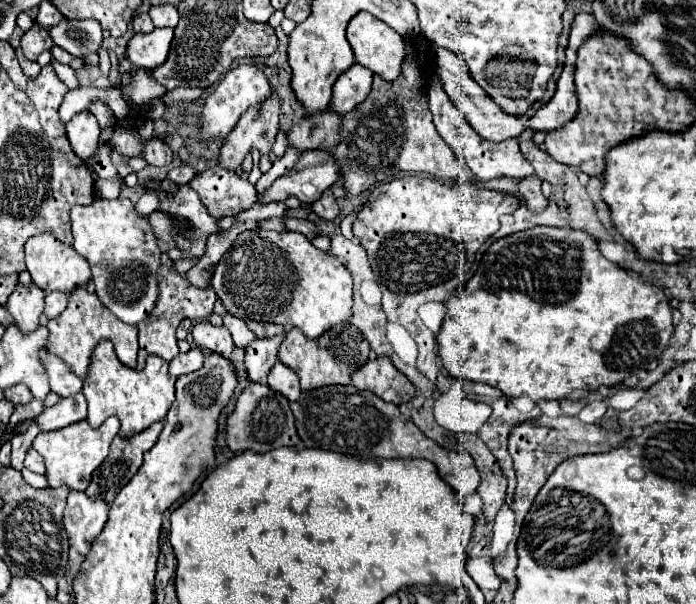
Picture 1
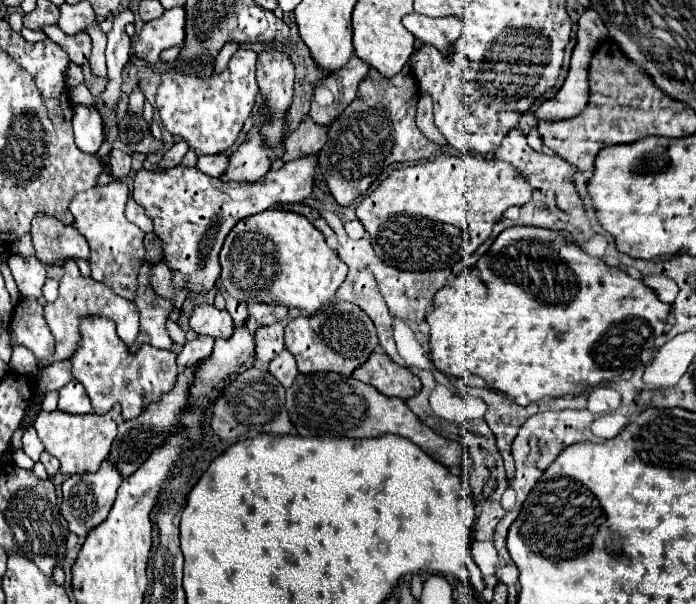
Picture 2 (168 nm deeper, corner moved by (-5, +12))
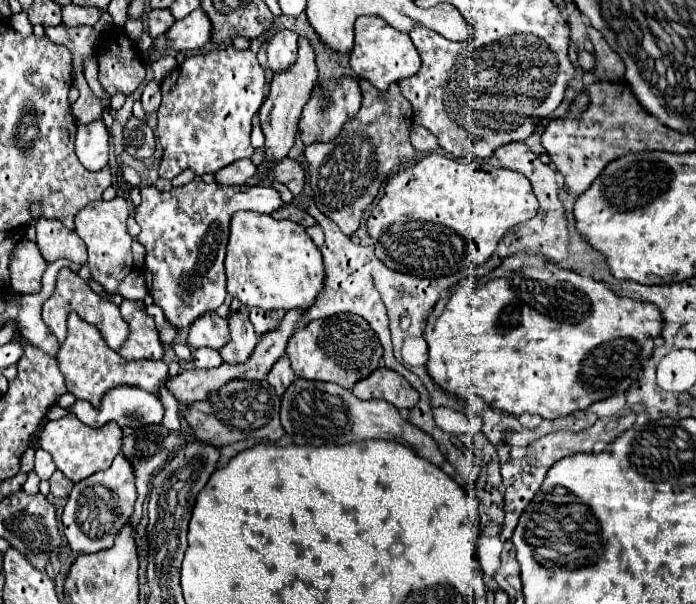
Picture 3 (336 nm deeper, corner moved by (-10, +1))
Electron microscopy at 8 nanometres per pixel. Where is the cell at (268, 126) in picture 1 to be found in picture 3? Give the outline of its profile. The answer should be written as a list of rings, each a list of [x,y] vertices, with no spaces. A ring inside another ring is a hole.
[[[287,29],[279,31],[261,45],[257,59],[265,71],[271,73],[287,71],[297,61],[297,33]]]

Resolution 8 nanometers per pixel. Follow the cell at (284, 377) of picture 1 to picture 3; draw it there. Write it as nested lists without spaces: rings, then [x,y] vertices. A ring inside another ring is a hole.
[[[283,355],[283,357],[273,365],[273,369],[271,369],[269,375],[267,375],[267,381],[269,381],[269,385],[275,387],[275,391],[277,391],[279,397],[285,393],[285,389],[291,385],[291,381],[295,381],[295,373],[293,373],[293,369],[291,369],[291,363],[289,363],[287,355]]]

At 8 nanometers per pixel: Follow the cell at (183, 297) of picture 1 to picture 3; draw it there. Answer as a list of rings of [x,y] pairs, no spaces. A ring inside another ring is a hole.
[[[125,299],[121,305],[121,315],[131,327],[131,339],[117,351],[123,359],[135,361],[135,359],[161,359],[165,349],[159,339],[159,333],[155,329],[155,321],[145,311],[143,301],[131,301]]]

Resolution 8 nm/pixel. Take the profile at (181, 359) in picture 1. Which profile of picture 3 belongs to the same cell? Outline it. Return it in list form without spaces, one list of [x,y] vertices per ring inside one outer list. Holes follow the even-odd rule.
[[[201,347],[193,353],[193,363],[197,369],[211,369],[211,367],[219,367],[223,363],[221,355],[217,349],[209,349],[209,347]]]

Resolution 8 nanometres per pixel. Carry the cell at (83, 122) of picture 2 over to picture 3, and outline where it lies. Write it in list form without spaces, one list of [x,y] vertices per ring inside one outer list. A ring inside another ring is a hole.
[[[101,119],[77,127],[75,151],[77,151],[79,161],[91,171],[103,169],[107,165],[109,133],[107,133],[107,127]]]

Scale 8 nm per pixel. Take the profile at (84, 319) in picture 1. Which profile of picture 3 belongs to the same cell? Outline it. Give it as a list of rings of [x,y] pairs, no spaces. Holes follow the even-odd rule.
[[[61,269],[59,275],[57,275],[55,293],[43,303],[43,321],[47,323],[47,327],[51,329],[51,333],[59,339],[59,343],[65,341],[65,335],[67,335],[67,317],[69,317],[71,311],[75,311],[75,313],[77,313],[79,317],[83,317],[87,323],[95,325],[95,327],[103,333],[103,337],[107,339],[107,345],[109,345],[111,349],[115,349],[115,351],[117,351],[117,349],[127,341],[127,337],[129,337],[129,325],[127,325],[125,319],[121,317],[119,307],[113,305],[113,303],[109,303],[107,299],[99,297],[97,293],[93,293],[93,291],[89,289],[89,285],[87,285],[75,271],[71,271],[71,269]]]

